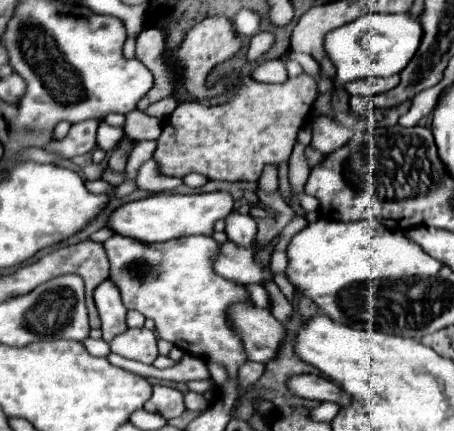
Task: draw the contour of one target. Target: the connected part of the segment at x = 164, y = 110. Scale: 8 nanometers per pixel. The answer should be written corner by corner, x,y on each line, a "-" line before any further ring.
170,96
170,98
164,98
164,100
156,102
156,104
152,104
152,106
146,110
146,114
148,114
148,116
156,116
156,118
166,118
166,116
170,116
170,114
174,112
176,106
178,106
178,100

